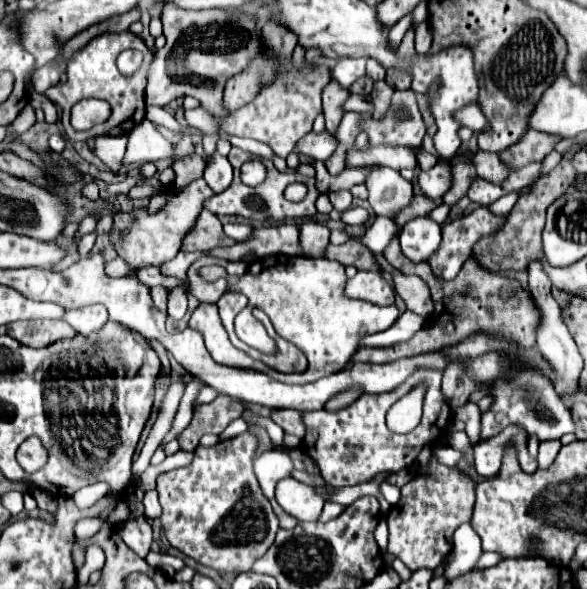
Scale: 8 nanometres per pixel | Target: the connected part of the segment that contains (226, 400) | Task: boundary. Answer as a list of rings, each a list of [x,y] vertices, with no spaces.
[[[223,394],[218,395],[211,403],[196,406],[190,425],[178,437],[180,449],[194,451],[202,435],[220,435],[226,429],[228,421],[242,417],[244,409],[246,405],[242,401],[230,399],[228,395]]]

